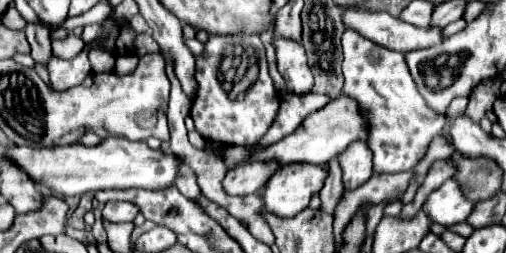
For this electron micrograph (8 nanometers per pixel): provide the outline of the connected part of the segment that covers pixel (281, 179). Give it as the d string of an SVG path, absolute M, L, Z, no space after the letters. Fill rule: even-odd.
M293 162L289 166L283 166L261 190L265 208L281 218L299 214L309 206L313 194L321 192L327 170L327 164L313 166Z

